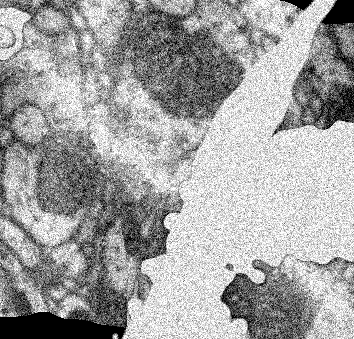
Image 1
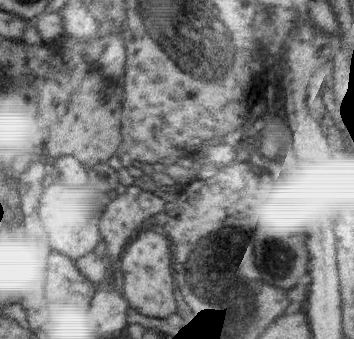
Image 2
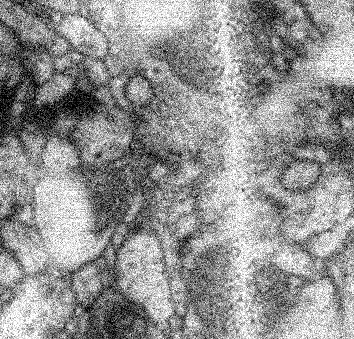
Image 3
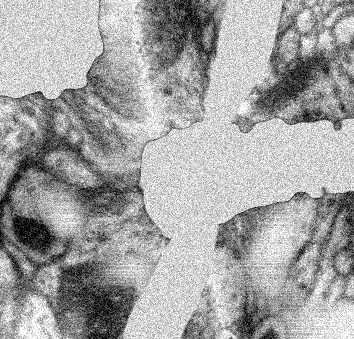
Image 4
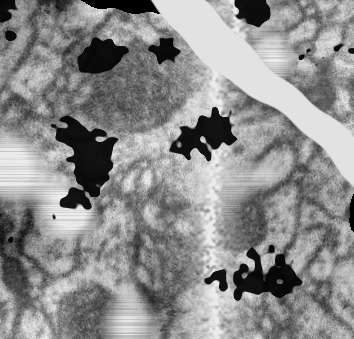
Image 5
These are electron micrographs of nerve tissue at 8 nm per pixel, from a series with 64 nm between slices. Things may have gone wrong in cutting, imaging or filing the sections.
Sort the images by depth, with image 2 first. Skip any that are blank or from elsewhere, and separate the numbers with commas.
2, 4, 1, 5, 3

